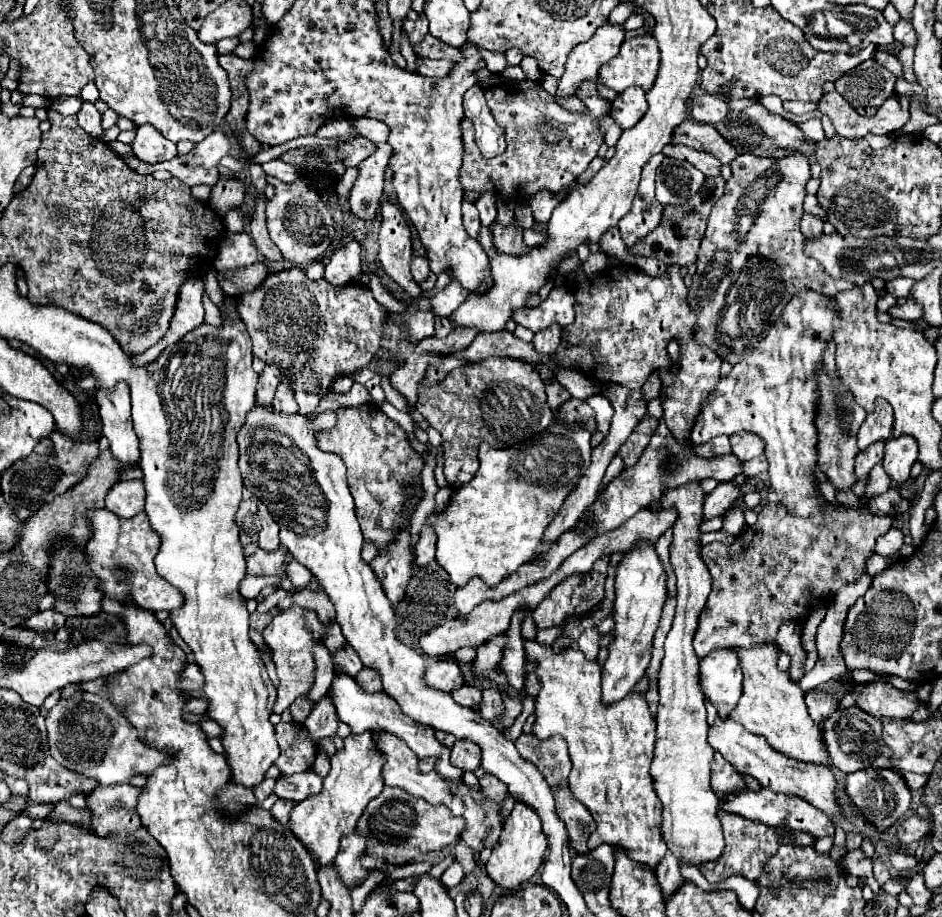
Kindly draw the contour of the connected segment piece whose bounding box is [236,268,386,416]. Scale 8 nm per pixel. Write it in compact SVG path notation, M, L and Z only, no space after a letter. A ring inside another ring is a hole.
M300 268L270 274L262 288L258 288L258 292L240 296L236 308L252 338L254 356L262 358L266 364L278 364L280 370L292 368L294 372L298 372L298 384L294 390L298 414L302 416L310 414L318 406L320 398L330 390L336 378L344 374L354 374L370 364L370 360L376 356L376 350L380 348L386 318L386 308L382 308L374 300L368 288L362 288L354 282L348 282L344 286L332 286L326 280L312 282Z

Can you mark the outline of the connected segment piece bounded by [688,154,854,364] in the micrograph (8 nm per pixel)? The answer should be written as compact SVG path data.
M742 154L732 164L732 178L726 182L724 196L714 204L708 228L700 244L696 274L688 290L690 308L698 314L696 340L706 344L730 364L738 364L750 354L750 348L766 338L766 332L780 316L782 308L802 290L814 290L824 296L836 296L842 290L852 290L854 284L826 276L822 266L804 254L804 236L800 232L800 218L804 214L802 202L806 196L806 182L810 180L810 162L804 154L788 154L784 158L760 158Z

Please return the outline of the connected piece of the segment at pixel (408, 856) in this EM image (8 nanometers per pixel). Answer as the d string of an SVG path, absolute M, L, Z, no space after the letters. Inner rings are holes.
M384 788L380 796L364 808L356 830L366 838L362 866L366 870L380 870L386 864L404 864L406 860L416 860L422 854L456 844L464 830L464 820L452 816L444 804L430 804L398 788Z

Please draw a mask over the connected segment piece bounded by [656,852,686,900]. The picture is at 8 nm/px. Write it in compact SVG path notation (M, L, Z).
M670 852L666 854L666 860L662 860L662 864L658 866L658 872L656 872L656 880L662 888L662 896L664 900L668 896L672 896L686 880L682 878L680 874L680 866L678 866L678 860L674 860L674 856L670 856Z

